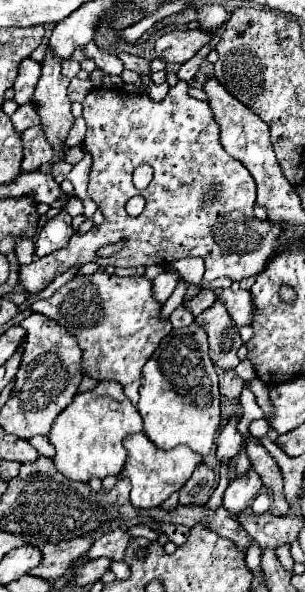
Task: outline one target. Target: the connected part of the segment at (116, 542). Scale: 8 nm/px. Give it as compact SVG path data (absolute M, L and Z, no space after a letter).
M120 525L116 531L110 531L110 533L102 535L92 545L92 549L88 551L88 555L92 559L96 559L96 557L108 557L110 561L122 561L126 545L130 543L130 539L132 539L132 535L128 533L128 527Z

